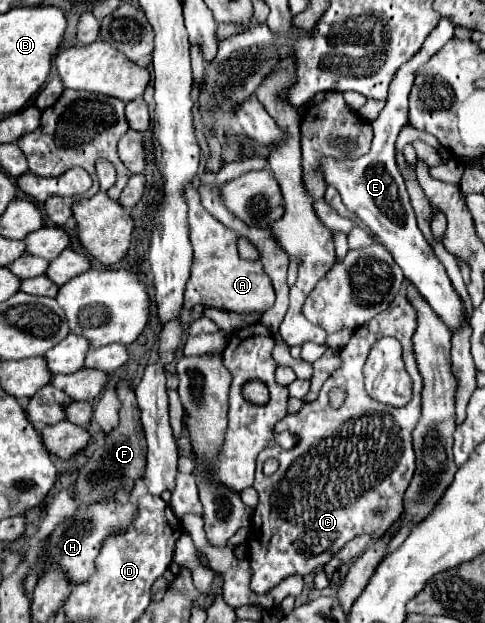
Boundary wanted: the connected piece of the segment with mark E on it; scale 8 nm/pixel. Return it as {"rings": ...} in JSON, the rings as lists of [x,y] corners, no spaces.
{"rings":[[[441,18],[439,26],[427,36],[421,52],[415,54],[407,64],[403,64],[399,68],[397,76],[393,78],[393,82],[389,86],[389,96],[387,96],[385,108],[381,110],[379,118],[371,124],[375,130],[371,152],[365,154],[363,158],[357,158],[357,160],[335,160],[335,158],[325,156],[321,160],[321,174],[327,182],[327,186],[337,188],[343,204],[367,224],[367,228],[379,238],[379,242],[385,248],[389,248],[389,252],[393,252],[393,258],[399,264],[399,268],[403,270],[405,278],[413,286],[417,286],[417,290],[429,302],[429,306],[435,310],[435,314],[441,316],[441,320],[449,326],[451,332],[457,332],[467,324],[467,312],[465,312],[463,300],[455,292],[455,288],[451,286],[451,280],[449,280],[443,264],[435,258],[433,248],[423,238],[421,230],[417,228],[415,212],[411,208],[409,194],[405,190],[405,180],[403,180],[403,176],[397,168],[397,162],[395,162],[395,140],[397,140],[401,128],[407,124],[407,96],[413,86],[413,76],[415,76],[417,68],[421,64],[425,64],[439,50],[439,46],[443,42],[447,42],[447,38],[453,36],[453,32],[455,32],[455,26],[447,18]]]}

